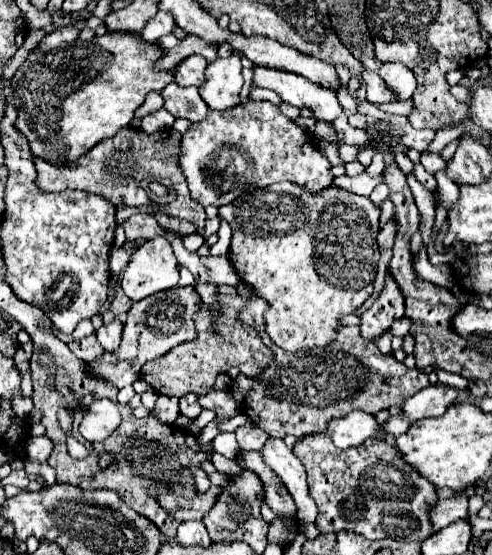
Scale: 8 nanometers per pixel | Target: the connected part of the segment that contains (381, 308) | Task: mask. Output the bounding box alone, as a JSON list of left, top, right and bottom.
[360,272,404,338]

